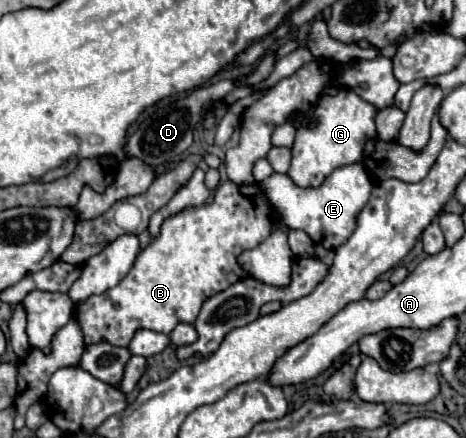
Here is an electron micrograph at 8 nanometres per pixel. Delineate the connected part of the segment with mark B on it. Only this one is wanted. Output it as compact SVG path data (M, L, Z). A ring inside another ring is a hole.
M232 180L222 182L216 188L214 200L198 208L186 208L164 220L160 234L138 254L128 276L114 288L100 296L90 296L86 302L76 306L74 316L78 318L86 344L108 340L116 346L128 346L138 328L170 334L176 324L192 324L202 308L202 302L210 296L226 290L234 282L246 278L246 270L240 266L238 256L244 250L256 248L274 232L274 206L266 198L260 184L234 184Z

